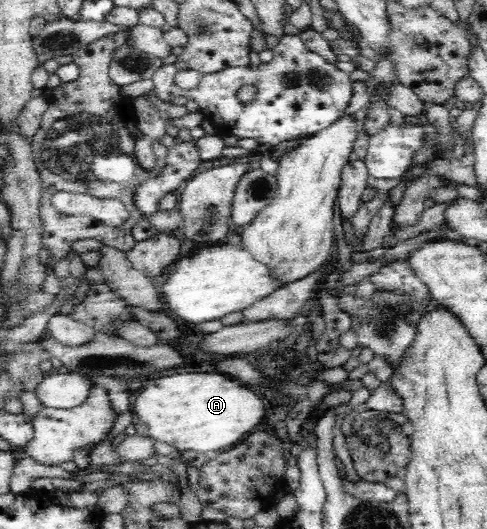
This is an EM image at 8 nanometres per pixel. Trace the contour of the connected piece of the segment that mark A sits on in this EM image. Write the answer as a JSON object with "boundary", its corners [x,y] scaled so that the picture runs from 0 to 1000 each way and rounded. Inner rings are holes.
{"boundary":[[[355,703],[335,713],[298,720],[285,737],[271,779],[285,798],[302,802],[306,824],[326,836],[343,836],[366,853],[398,853],[400,858],[435,860],[493,837],[528,802],[540,798],[544,766],[540,754],[487,718],[448,703]]]}

